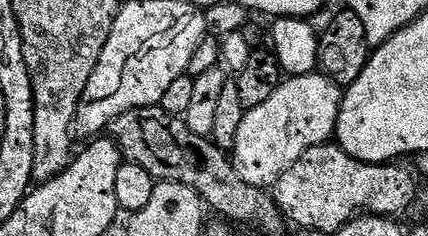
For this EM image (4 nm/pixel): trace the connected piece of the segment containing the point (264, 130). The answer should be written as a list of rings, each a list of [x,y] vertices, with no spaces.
[[[311,72],[305,76],[287,77],[267,102],[245,111],[237,140],[230,151],[230,159],[237,174],[255,188],[275,189],[278,178],[282,178],[282,174],[286,174],[286,170],[290,170],[290,166],[294,166],[294,162],[298,162],[298,158],[306,154],[306,150],[327,144],[335,137],[341,99],[342,89],[323,74]]]

